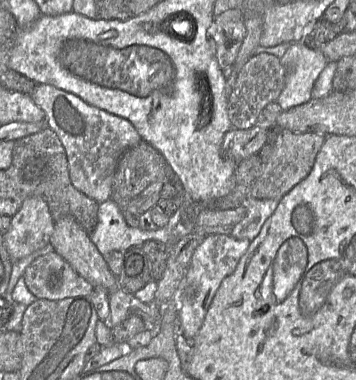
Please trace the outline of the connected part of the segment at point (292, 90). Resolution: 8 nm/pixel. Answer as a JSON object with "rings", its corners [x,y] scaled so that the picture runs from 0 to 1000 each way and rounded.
{"rings":[[[829,111],[789,150],[789,166],[803,184],[803,221],[775,268],[806,292],[876,261],[879,226],[924,158],[896,129]]]}

